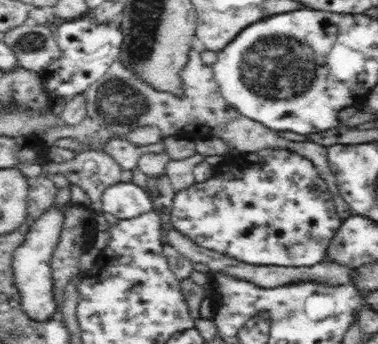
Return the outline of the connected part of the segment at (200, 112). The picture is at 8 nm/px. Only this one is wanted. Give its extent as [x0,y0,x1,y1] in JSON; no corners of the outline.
[83,49,353,222]

